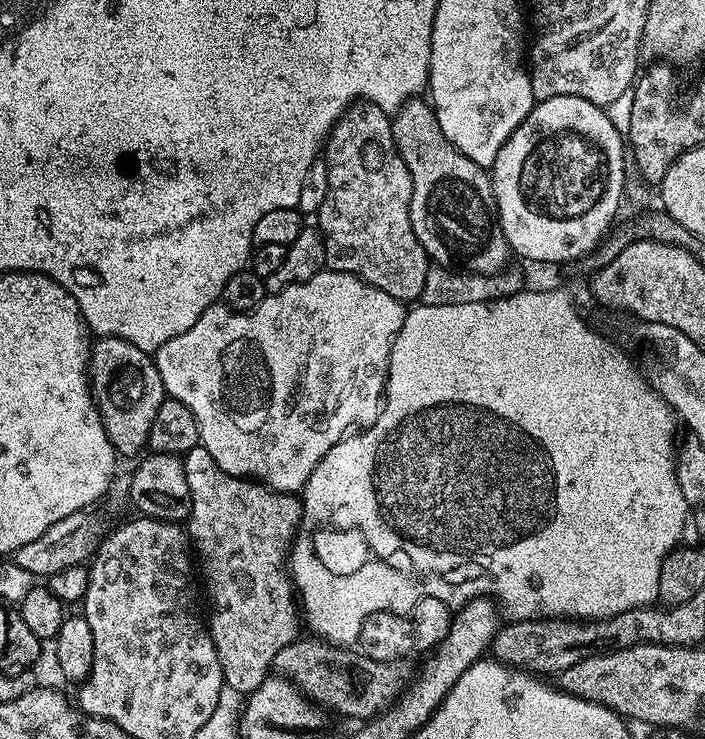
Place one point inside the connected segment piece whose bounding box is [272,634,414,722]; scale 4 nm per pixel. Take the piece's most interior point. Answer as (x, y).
(352, 683)

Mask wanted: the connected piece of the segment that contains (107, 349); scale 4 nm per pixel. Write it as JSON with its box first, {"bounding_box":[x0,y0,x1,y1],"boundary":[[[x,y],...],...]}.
{"bounding_box":[90,336,166,457],"boundary":[[[101,336],[90,348],[90,387],[104,419],[104,429],[117,453],[121,457],[139,457],[148,448],[148,435],[158,406],[166,398],[155,359],[122,338]]]}

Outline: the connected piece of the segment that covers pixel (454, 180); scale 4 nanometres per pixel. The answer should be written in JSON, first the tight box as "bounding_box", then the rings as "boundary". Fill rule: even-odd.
{"bounding_box":[392,98,510,275],"boundary":[[[413,98],[403,101],[398,111],[400,113],[395,113],[392,121],[392,133],[412,179],[410,226],[422,250],[426,250],[429,261],[441,268],[453,268],[478,275],[504,272],[510,264],[508,263],[510,247],[506,234],[500,229],[500,222],[496,215],[497,197],[491,175],[485,169],[478,167],[466,154],[459,152],[448,141],[446,134],[442,134],[442,126],[438,126],[436,109],[427,99]]]}

